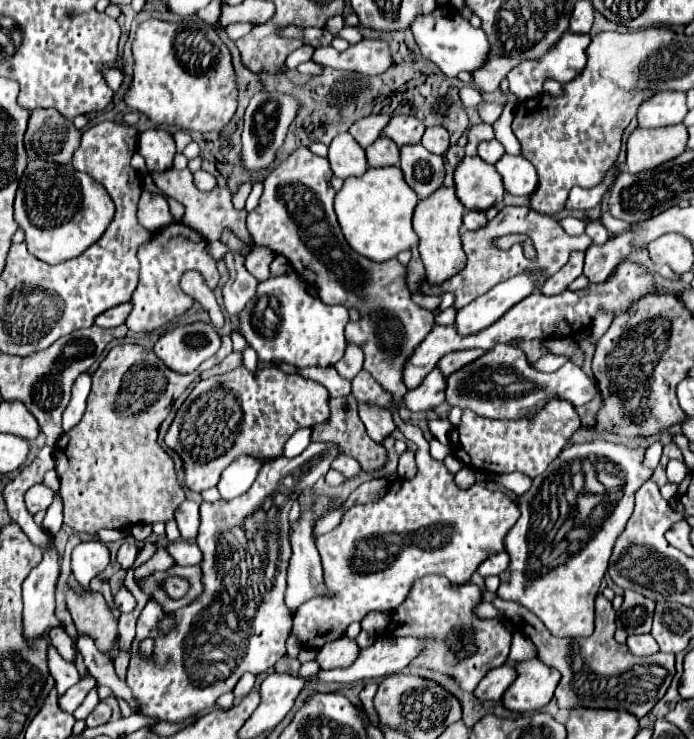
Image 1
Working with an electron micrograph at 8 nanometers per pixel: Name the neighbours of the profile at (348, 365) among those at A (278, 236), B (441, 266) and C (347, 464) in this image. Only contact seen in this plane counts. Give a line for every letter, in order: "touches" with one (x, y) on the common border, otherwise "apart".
A: touches (360, 351)
B: apart
C: apart

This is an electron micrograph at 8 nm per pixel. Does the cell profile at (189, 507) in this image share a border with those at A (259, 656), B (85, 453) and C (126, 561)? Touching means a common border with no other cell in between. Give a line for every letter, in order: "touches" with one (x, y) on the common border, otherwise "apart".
A: touches (199, 521)
B: touches (177, 507)
C: apart

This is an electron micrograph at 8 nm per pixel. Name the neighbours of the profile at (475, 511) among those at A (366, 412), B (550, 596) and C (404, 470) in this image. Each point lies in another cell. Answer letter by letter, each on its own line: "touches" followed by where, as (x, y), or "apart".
A: touches (393, 417)
B: touches (513, 525)
C: touches (414, 469)

